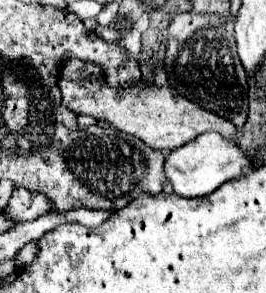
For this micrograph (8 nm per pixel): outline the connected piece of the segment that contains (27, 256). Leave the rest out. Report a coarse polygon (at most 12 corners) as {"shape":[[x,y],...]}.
{"shape":[[36,242],[26,244],[16,254],[16,266],[28,268],[36,254],[38,244]]}

